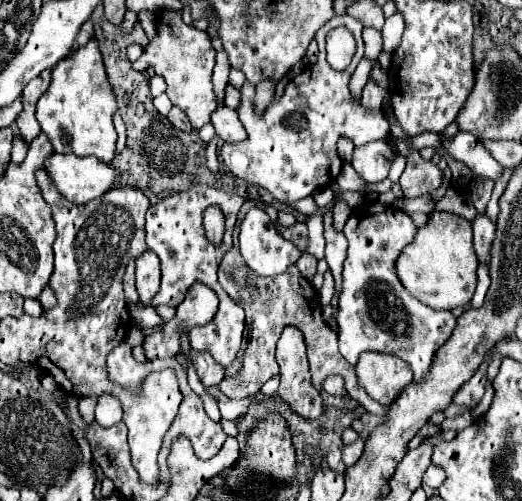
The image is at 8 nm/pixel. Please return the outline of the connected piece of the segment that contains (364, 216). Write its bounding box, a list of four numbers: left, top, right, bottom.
[339,205,455,381]

